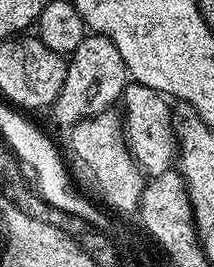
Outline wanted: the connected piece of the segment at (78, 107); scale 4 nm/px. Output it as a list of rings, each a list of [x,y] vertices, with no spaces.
[[[86,33],[85,38],[67,58],[67,76],[63,80],[60,96],[51,107],[53,118],[61,126],[72,128],[84,118],[90,118],[103,111],[116,107],[127,83],[130,81],[129,69],[119,56],[119,48],[102,34]]]

